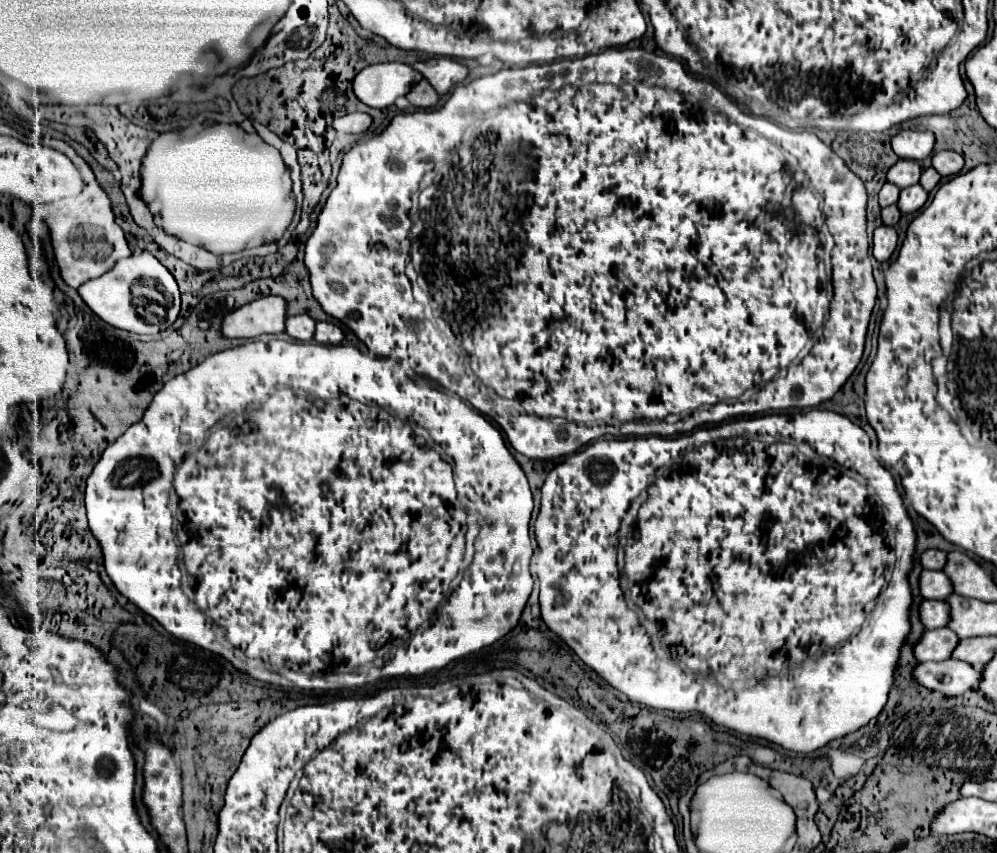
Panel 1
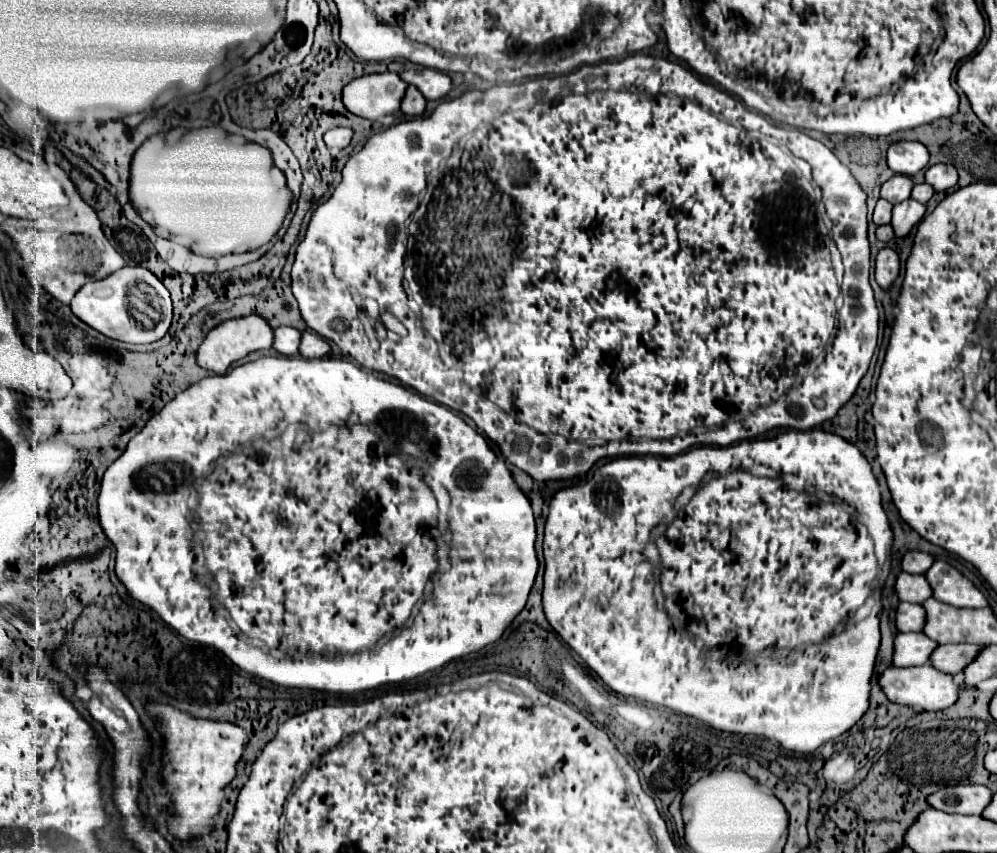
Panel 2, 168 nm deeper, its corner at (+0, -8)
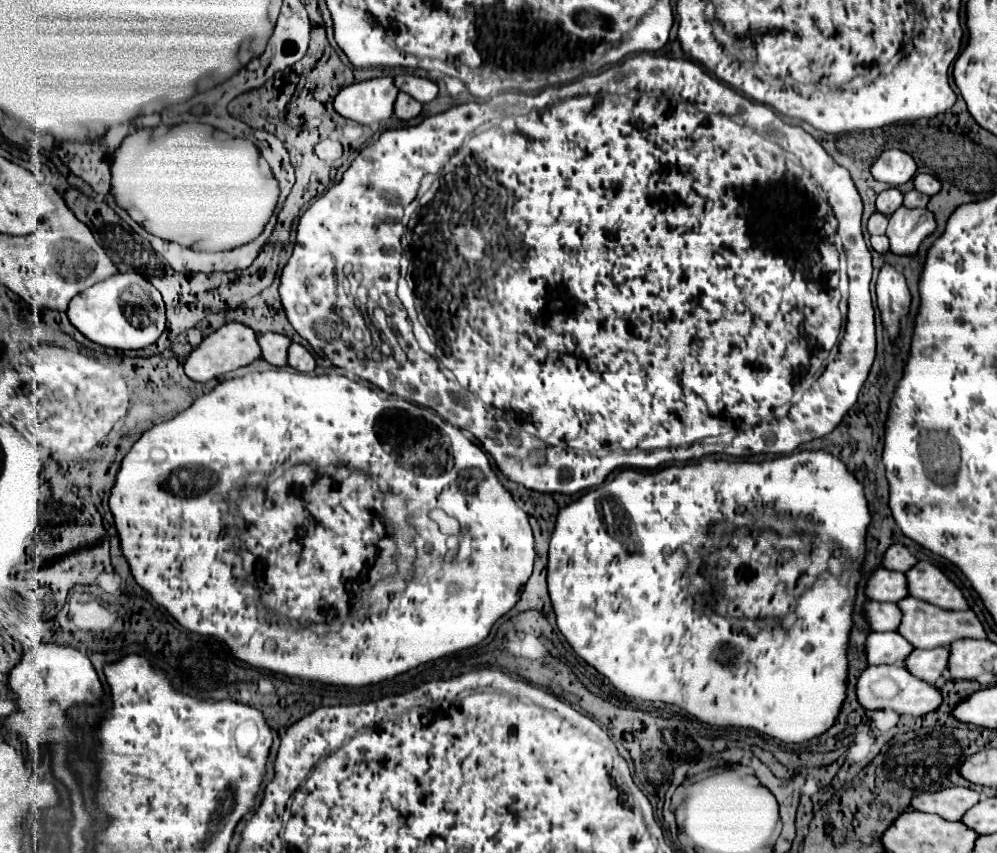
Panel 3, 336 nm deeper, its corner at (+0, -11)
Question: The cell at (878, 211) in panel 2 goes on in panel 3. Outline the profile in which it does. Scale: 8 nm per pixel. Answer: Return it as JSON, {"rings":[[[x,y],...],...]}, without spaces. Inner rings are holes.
{"rings":[[[878,211],[872,213],[872,217],[868,219],[868,231],[870,231],[870,235],[884,235],[886,227],[888,227],[888,217],[880,215]]]}

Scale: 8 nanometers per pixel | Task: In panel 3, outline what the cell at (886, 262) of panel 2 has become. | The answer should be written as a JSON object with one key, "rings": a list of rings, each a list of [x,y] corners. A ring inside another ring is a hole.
{"rings":[[[884,265],[880,269],[880,275],[876,279],[876,297],[886,333],[894,341],[900,331],[900,317],[906,315],[910,307],[910,291],[906,287],[904,275],[892,265]]]}

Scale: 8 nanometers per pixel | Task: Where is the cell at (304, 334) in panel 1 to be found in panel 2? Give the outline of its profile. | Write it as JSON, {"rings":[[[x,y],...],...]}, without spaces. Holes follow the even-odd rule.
{"rings":[[[280,326],[274,330],[274,344],[272,348],[284,356],[296,356],[300,346],[300,332],[290,326]]]}

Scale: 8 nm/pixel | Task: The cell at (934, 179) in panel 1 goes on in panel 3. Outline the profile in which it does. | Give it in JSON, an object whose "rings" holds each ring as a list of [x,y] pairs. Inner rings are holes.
{"rings":[[[912,189],[912,191],[908,191],[904,195],[904,205],[906,207],[912,207],[912,209],[914,207],[926,207],[928,201],[930,201],[930,197],[924,195],[924,193],[920,193],[920,191],[916,191],[916,189]]]}

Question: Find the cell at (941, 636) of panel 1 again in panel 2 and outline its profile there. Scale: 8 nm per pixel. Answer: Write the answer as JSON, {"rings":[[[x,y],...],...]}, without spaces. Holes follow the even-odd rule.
{"rings":[[[898,632],[894,638],[892,664],[894,666],[922,666],[928,664],[928,656],[936,648],[934,640],[928,640],[922,632]]]}

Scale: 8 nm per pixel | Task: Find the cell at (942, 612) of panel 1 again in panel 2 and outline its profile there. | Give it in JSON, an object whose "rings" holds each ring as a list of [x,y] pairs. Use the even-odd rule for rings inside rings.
{"rings":[[[900,602],[896,608],[898,632],[920,632],[924,626],[924,608],[920,604]]]}

